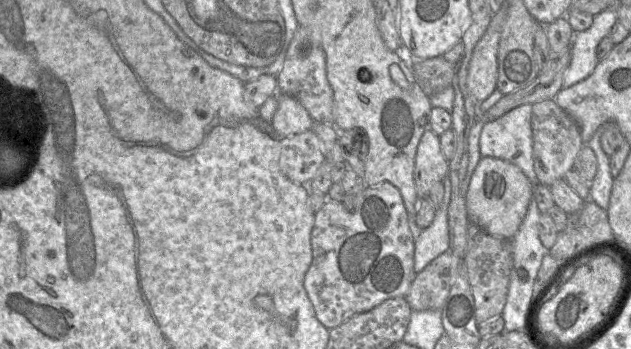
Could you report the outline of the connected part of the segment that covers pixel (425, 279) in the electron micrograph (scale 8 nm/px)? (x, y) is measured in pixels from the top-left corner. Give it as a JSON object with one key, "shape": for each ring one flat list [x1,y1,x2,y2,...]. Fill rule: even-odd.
{"shape":[[449,250,416,273,405,296,412,311,441,310,457,278,461,261]]}

